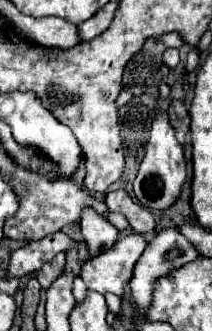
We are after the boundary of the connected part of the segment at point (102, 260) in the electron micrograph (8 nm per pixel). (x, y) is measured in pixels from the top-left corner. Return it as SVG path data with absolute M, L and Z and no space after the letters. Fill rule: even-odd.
M127 235L119 237L119 241L103 251L99 257L87 261L81 269L81 277L87 289L97 293L115 293L123 295L125 285L133 275L133 265L145 249L143 235Z

